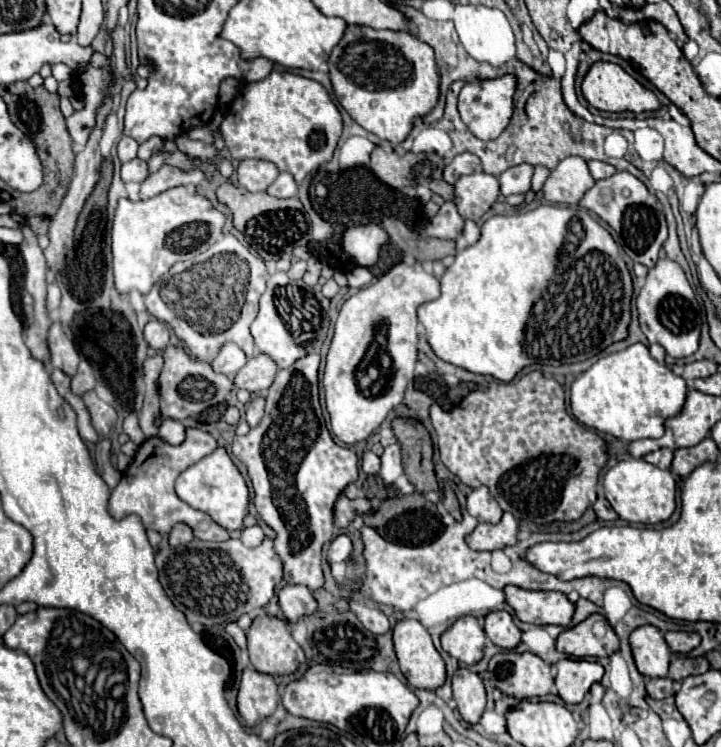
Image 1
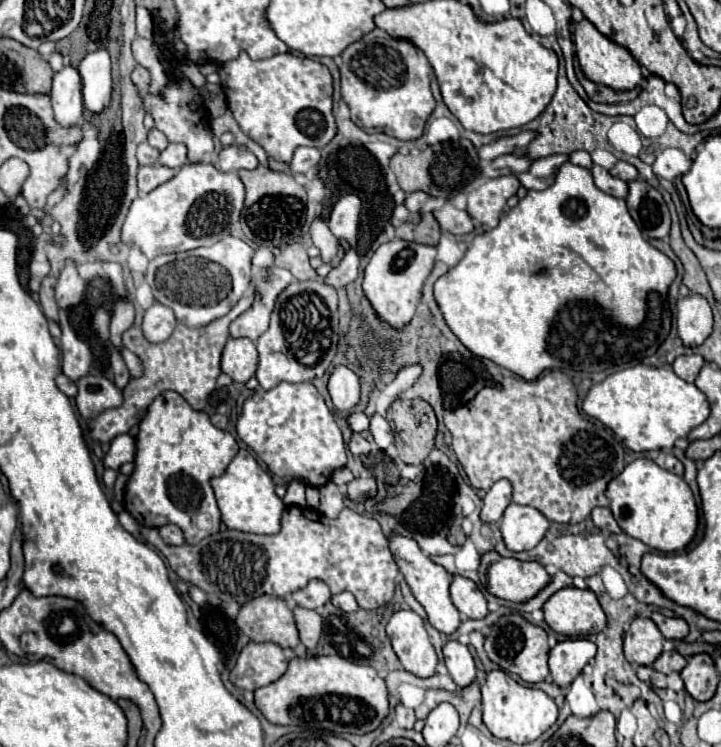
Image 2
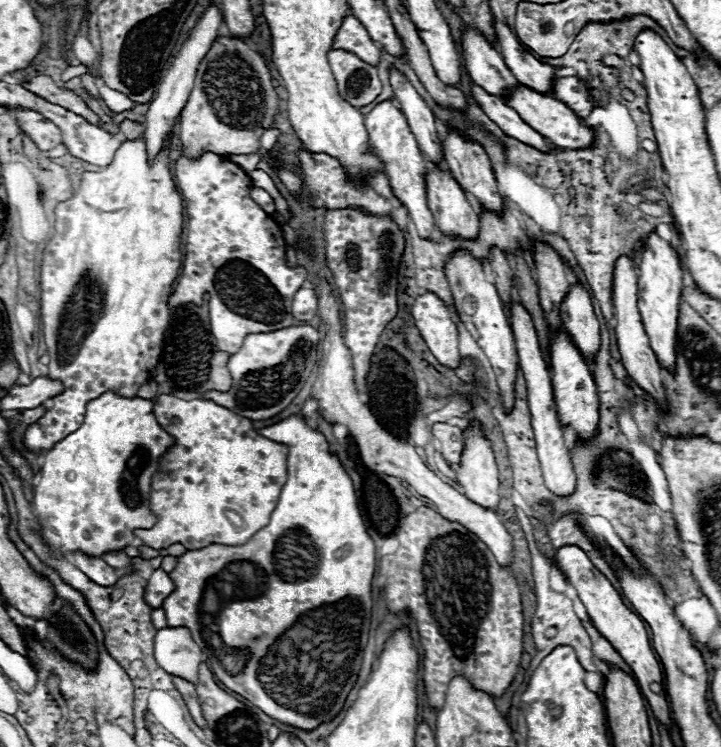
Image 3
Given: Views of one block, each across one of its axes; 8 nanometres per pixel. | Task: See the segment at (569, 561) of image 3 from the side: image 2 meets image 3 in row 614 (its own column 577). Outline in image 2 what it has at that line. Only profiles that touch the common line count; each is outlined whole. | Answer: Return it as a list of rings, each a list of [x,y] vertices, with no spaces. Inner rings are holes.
[[[564,588],[556,592],[542,610],[546,624],[568,638],[598,634],[606,628],[606,614],[592,590]]]

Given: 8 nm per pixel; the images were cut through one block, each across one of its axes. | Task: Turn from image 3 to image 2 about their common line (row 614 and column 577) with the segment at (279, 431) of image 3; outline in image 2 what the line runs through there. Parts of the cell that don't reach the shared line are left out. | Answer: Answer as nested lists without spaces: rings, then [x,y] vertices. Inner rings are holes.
[[[564,162],[560,166],[560,170],[556,172],[554,182],[548,188],[528,190],[528,194],[514,208],[510,208],[508,212],[502,214],[496,228],[492,228],[490,232],[484,232],[484,234],[474,238],[474,242],[468,248],[468,252],[464,254],[464,258],[452,270],[448,270],[442,278],[436,280],[434,298],[438,302],[438,308],[444,316],[444,322],[448,324],[448,328],[456,334],[456,338],[474,356],[488,358],[494,364],[514,372],[516,376],[520,376],[524,380],[534,380],[546,368],[600,372],[600,370],[606,370],[610,366],[634,364],[636,360],[642,360],[646,356],[656,354],[658,346],[666,340],[666,336],[670,332],[672,314],[670,314],[670,308],[668,308],[666,294],[668,294],[668,286],[672,284],[674,278],[676,278],[676,268],[674,268],[672,260],[666,254],[662,254],[660,250],[656,250],[654,246],[650,246],[642,238],[642,232],[638,230],[636,222],[628,214],[626,202],[622,198],[614,198],[614,196],[598,190],[594,186],[590,170],[586,170],[582,166],[576,166],[572,162]]]

